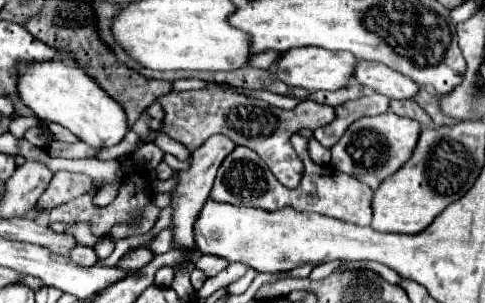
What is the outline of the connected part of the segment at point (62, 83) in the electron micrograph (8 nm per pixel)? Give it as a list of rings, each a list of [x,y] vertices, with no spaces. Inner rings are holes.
[[[60,60],[20,64],[18,94],[40,120],[50,120],[68,128],[74,136],[78,136],[92,148],[116,146],[128,132],[124,108],[114,98],[110,98],[110,94],[106,96],[98,82],[82,72],[82,68],[78,68],[76,64],[62,64]]]

